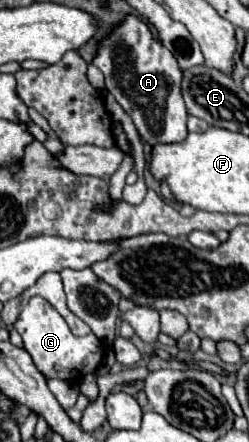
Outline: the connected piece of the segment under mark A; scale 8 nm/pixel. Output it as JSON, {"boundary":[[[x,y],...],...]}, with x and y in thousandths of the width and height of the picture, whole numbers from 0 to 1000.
{"boundary":[[[510,36],[454,77],[406,95],[373,145],[422,167],[422,195],[526,262],[550,299],[598,326],[695,326],[751,312],[751,249],[727,222],[727,158],[711,136],[647,95],[631,95],[598,59],[550,41]]]}

